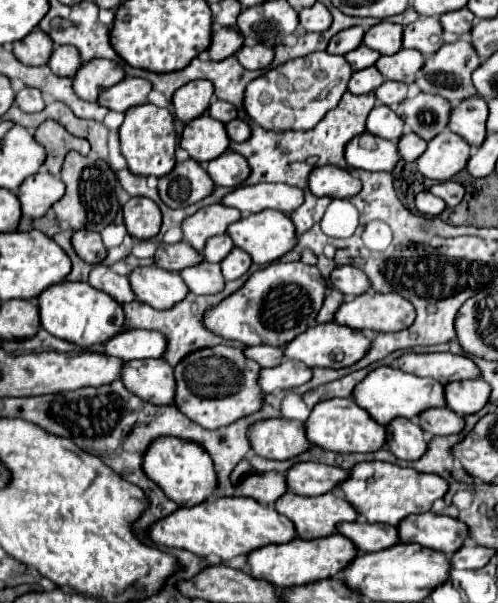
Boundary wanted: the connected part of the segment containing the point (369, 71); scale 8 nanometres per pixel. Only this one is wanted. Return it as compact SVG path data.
M370 66L366 70L358 70L352 74L348 82L348 90L352 94L368 94L368 92L374 92L382 82L384 82L384 76L378 72L378 68Z

